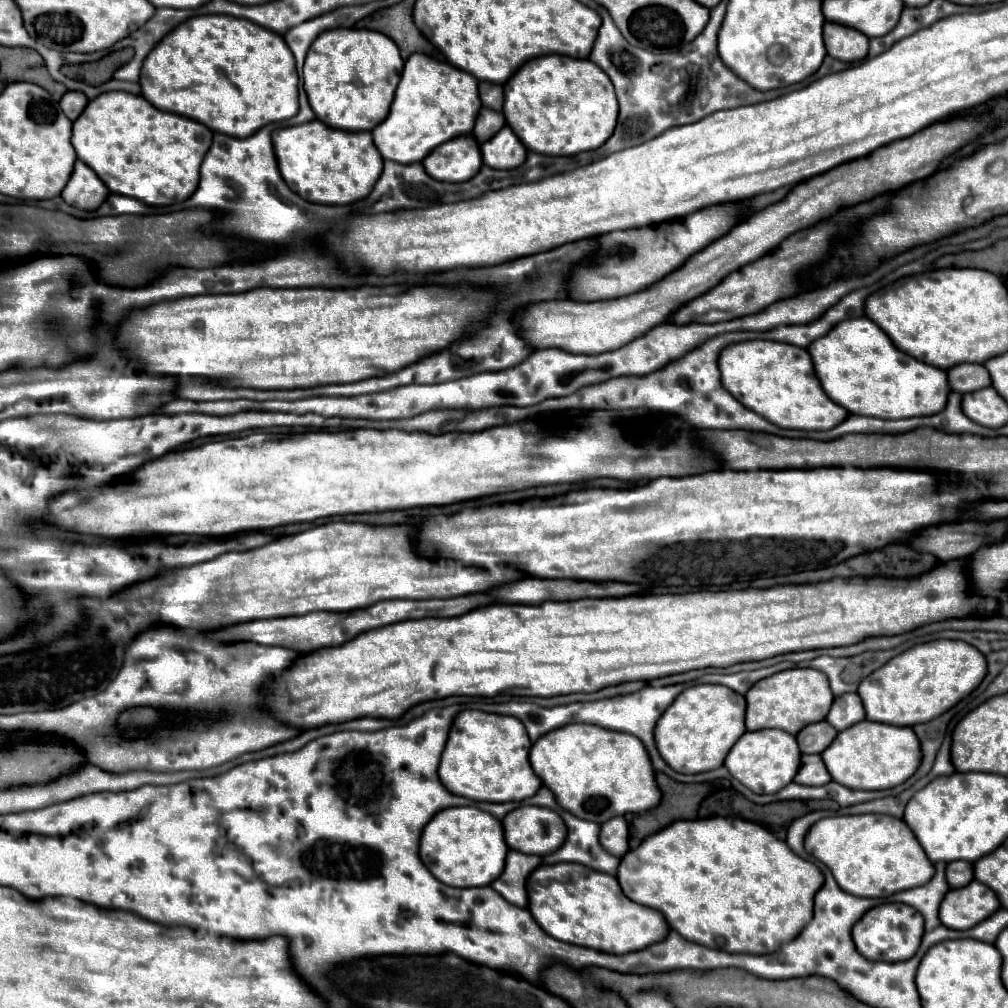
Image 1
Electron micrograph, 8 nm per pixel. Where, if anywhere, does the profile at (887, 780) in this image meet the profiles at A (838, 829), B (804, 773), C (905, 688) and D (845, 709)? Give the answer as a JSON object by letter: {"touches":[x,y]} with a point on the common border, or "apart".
{"A":"apart","B":{"touches":[826,767]},"C":{"touches":[888,723]},"D":{"touches":[851,725]}}

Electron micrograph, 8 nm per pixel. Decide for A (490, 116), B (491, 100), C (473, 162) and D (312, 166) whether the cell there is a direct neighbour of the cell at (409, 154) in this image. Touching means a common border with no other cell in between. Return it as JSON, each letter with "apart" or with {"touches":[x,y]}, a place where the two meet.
{"A":{"touches":[475,119]},"B":{"touches":[478,94]},"C":{"touches":[443,143]},"D":{"touches":[376,147]}}

